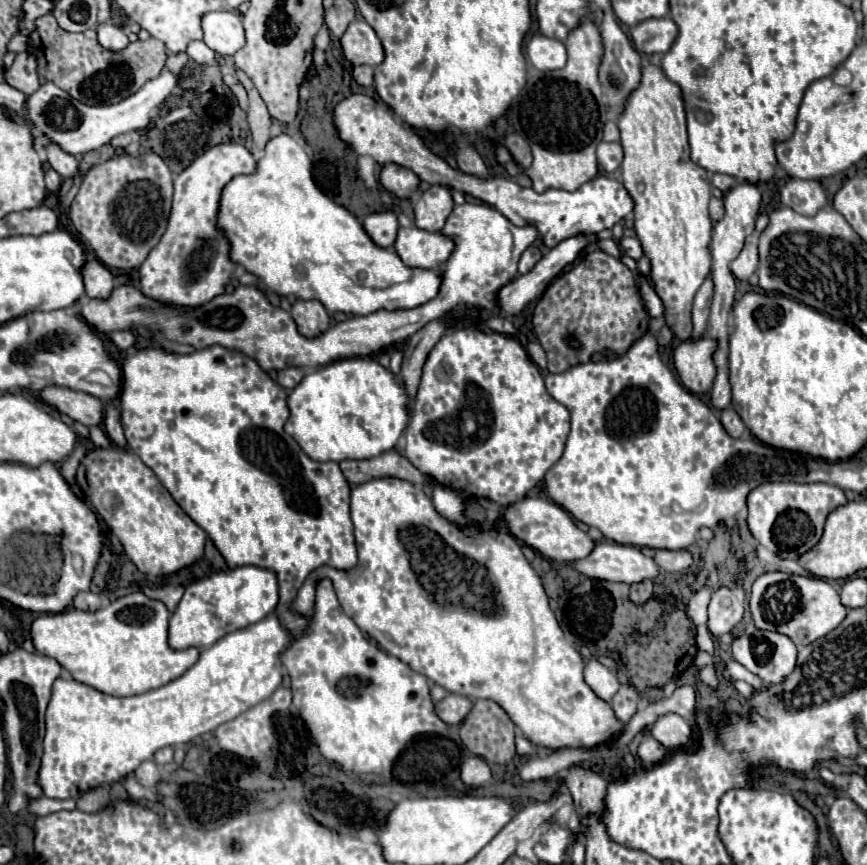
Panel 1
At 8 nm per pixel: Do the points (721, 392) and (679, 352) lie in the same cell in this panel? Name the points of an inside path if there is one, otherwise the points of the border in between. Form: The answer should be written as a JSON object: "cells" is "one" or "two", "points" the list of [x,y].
{"cells":"two","points":[[706,333],[709,340],[714,342],[712,359],[717,369],[716,378],[709,394]]}

